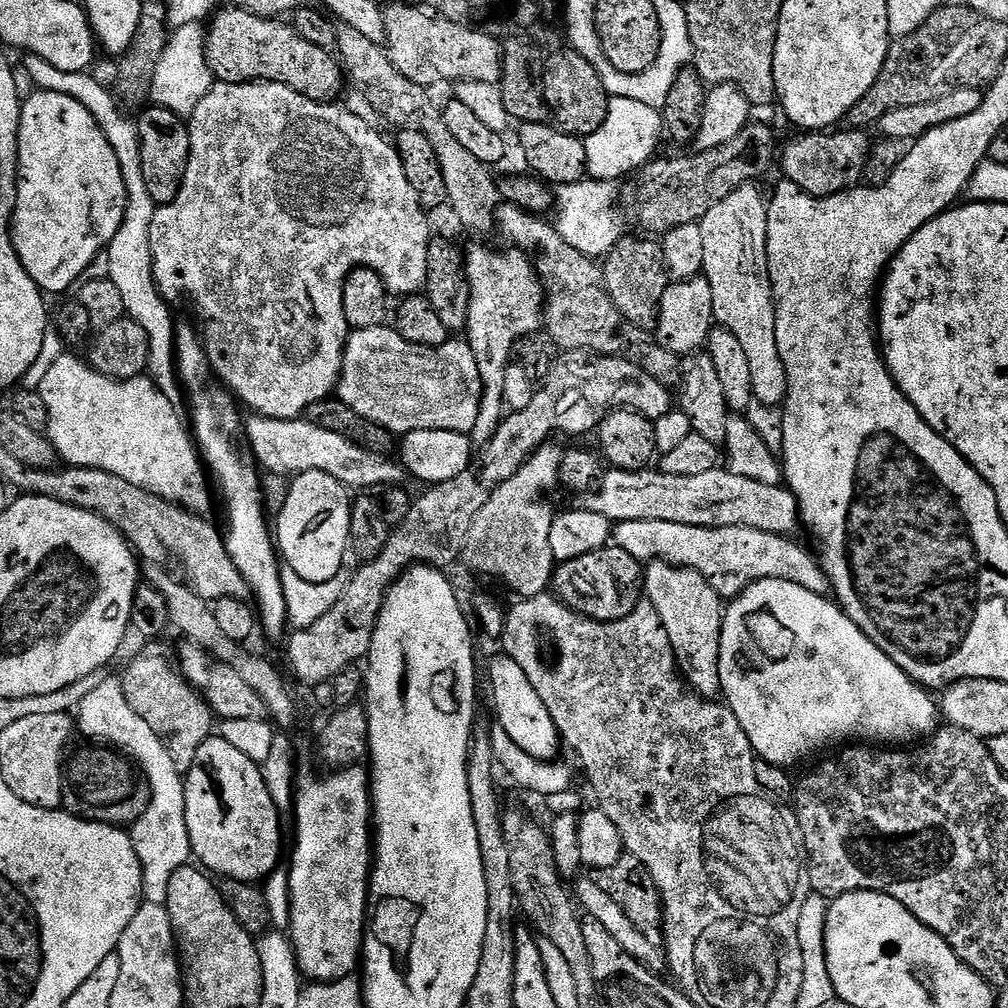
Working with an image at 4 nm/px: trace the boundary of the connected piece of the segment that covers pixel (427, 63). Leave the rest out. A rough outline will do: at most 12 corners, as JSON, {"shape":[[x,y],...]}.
{"shape":[[433,8],[383,9],[388,56],[421,86],[499,85],[501,41]]}

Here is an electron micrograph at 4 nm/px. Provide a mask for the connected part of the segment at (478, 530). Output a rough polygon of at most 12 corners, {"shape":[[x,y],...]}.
{"shape":[[541,448],[474,514],[462,557],[527,598],[549,591],[564,452]]}

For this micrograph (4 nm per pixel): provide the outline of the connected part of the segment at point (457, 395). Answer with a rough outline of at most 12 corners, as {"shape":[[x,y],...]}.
{"shape":[[384,324],[344,347],[338,399],[393,434],[471,434],[478,362]]}

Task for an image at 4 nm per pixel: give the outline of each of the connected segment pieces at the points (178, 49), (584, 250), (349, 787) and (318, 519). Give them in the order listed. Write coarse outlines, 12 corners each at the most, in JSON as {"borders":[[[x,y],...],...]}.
{"borders":[[[187,22],[158,58],[150,100],[191,118],[214,77],[205,25]],[[615,180],[554,192],[554,227],[574,250],[607,257],[626,235]],[[369,769],[299,777],[290,939],[312,982],[362,960]],[[299,473],[274,520],[283,563],[330,582],[350,552],[352,500]]]}

